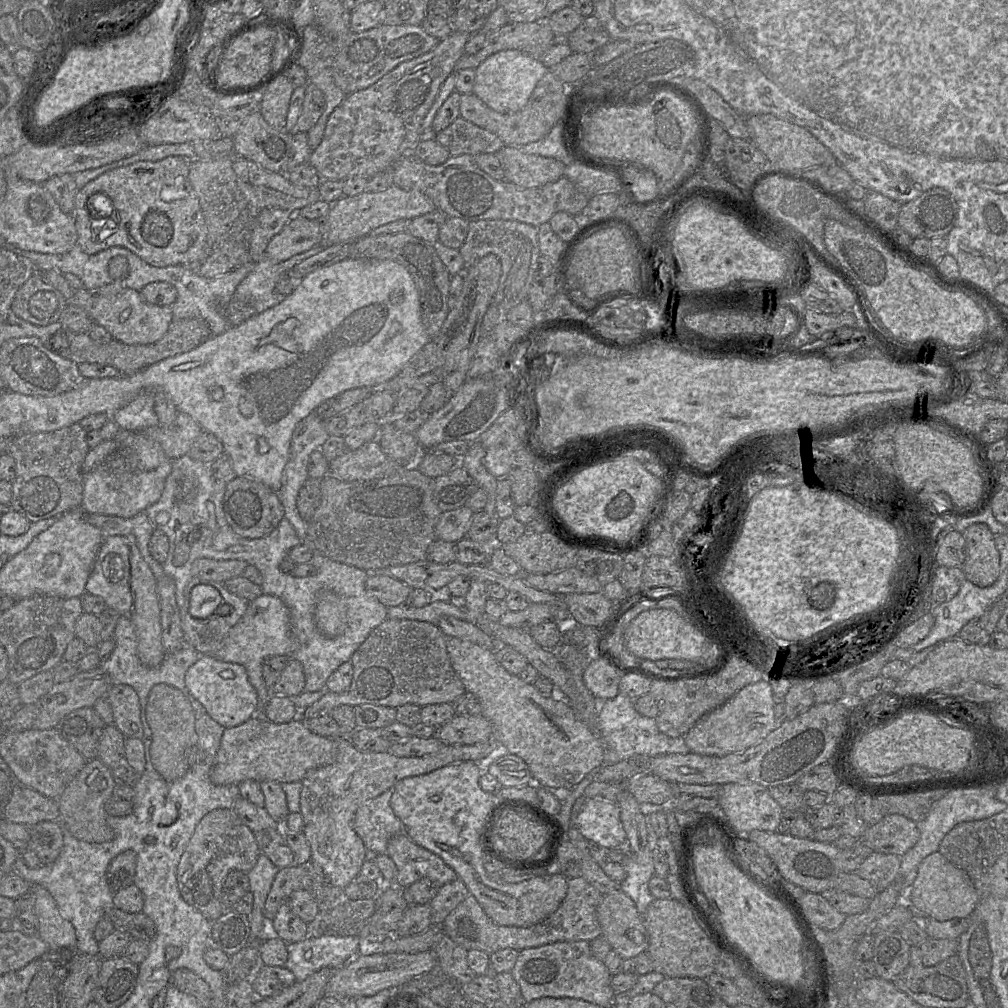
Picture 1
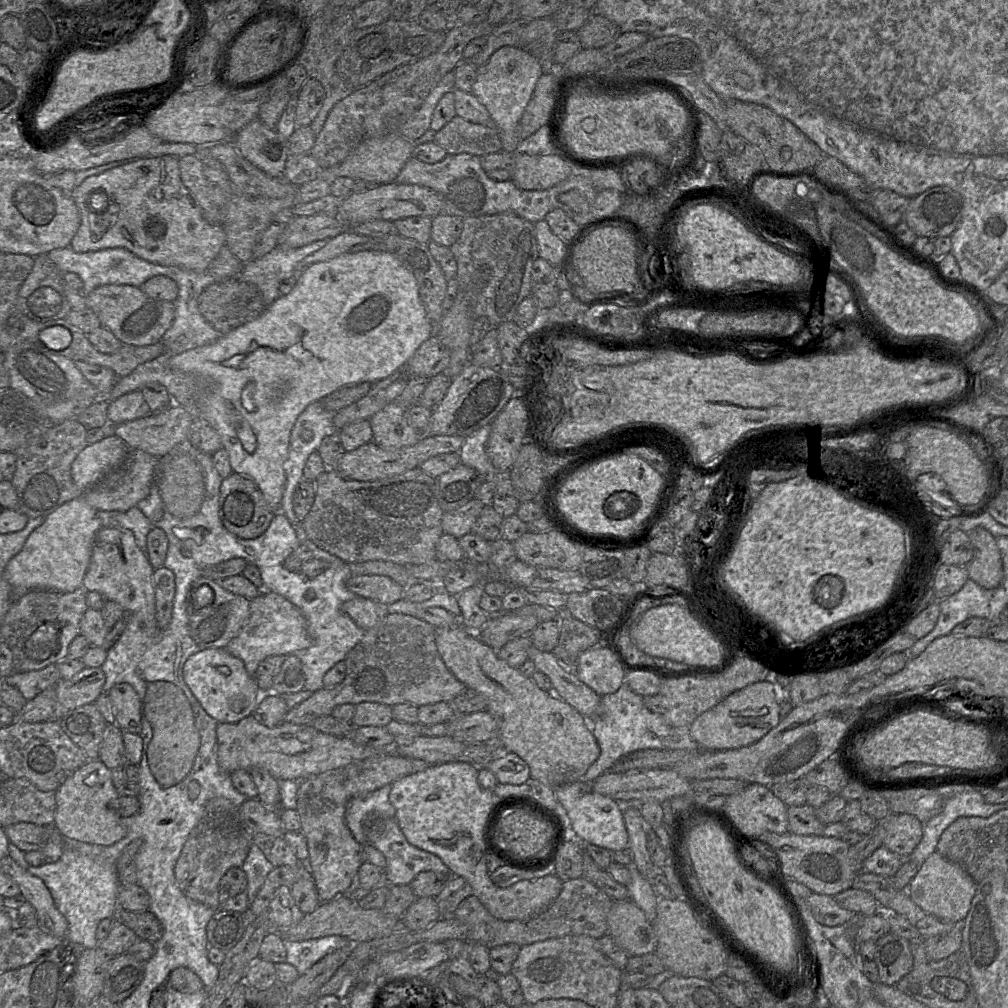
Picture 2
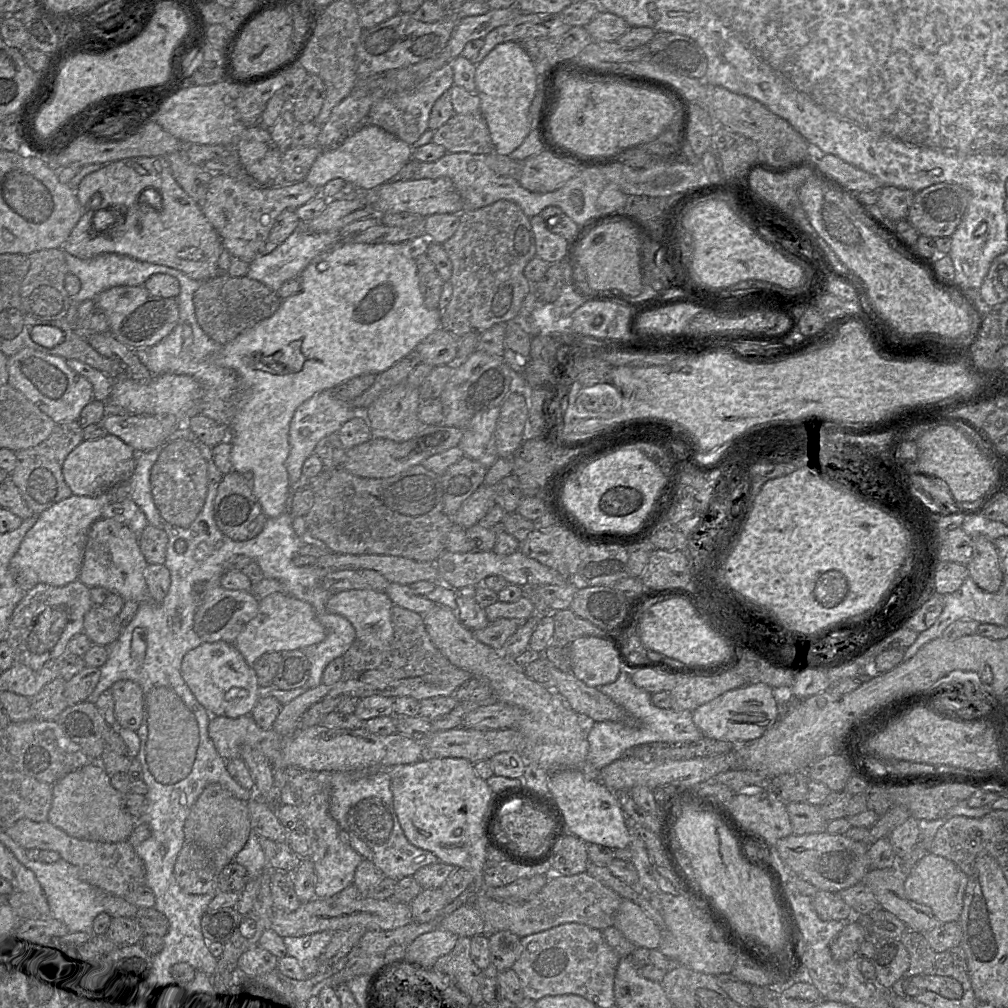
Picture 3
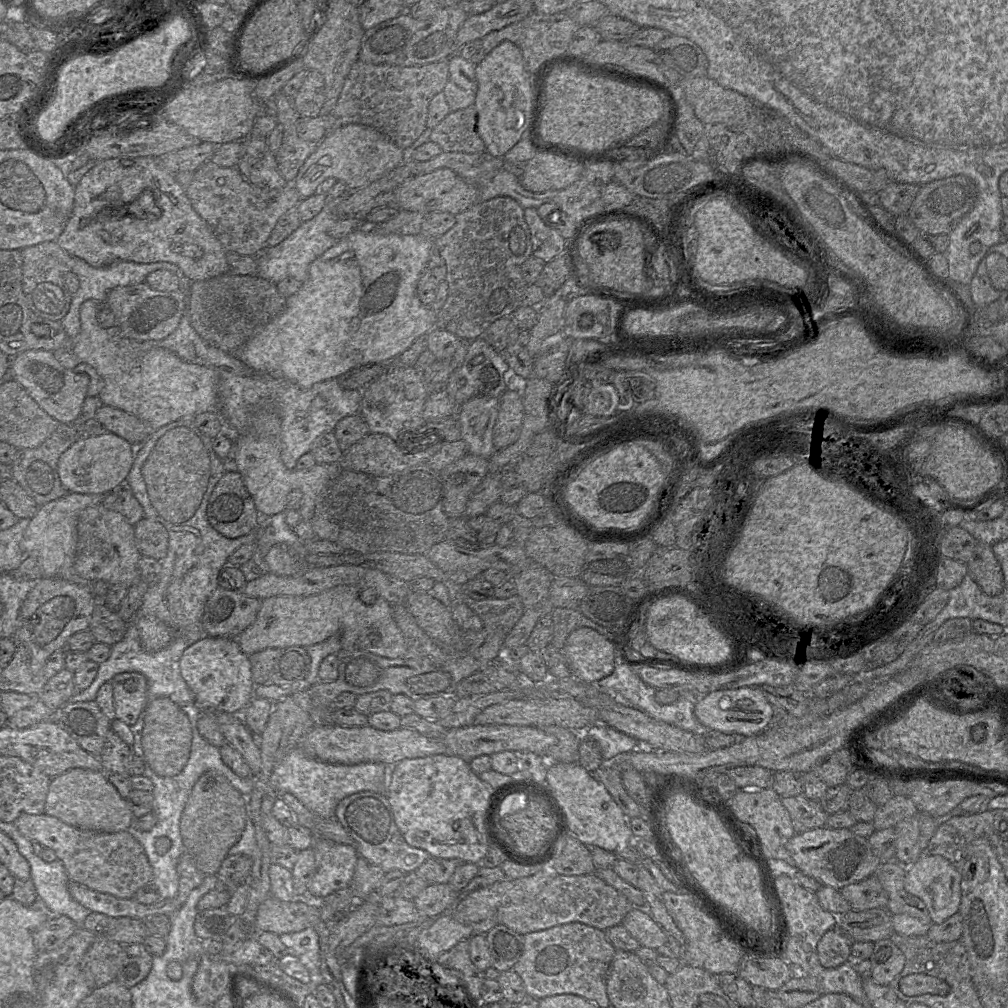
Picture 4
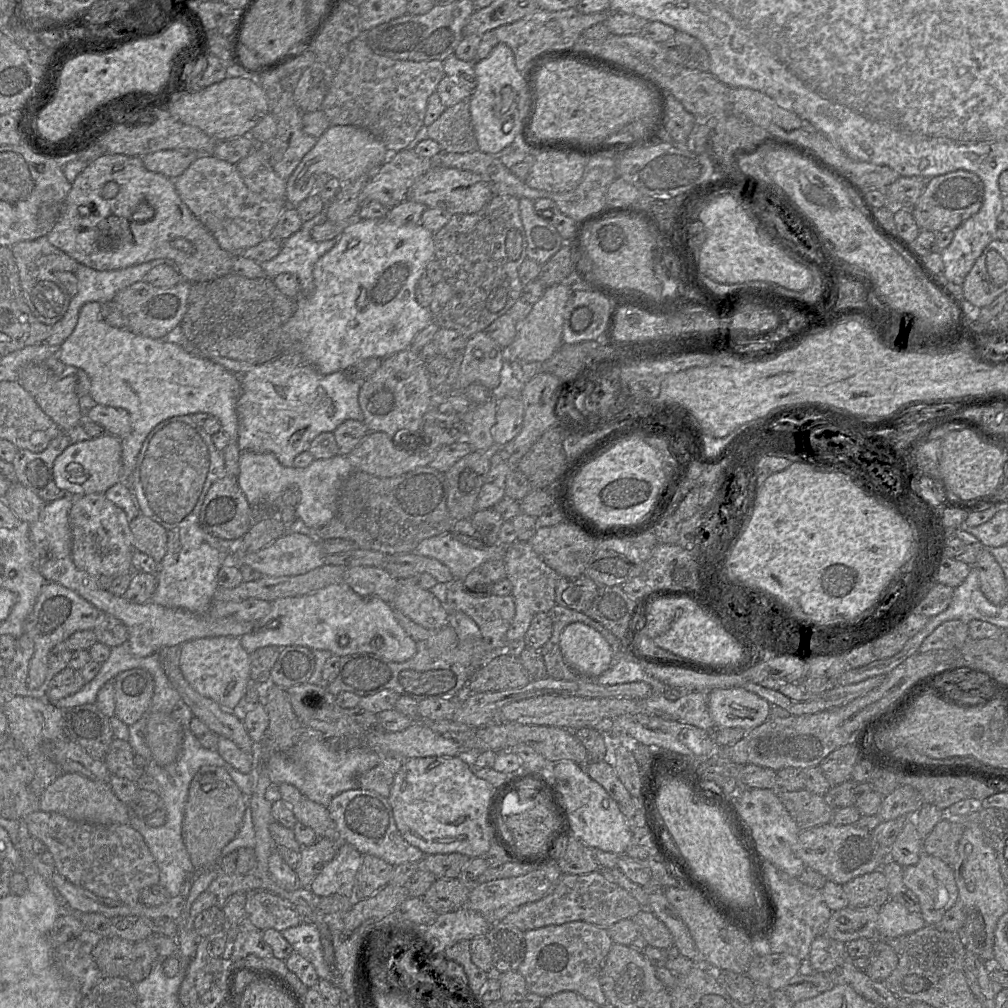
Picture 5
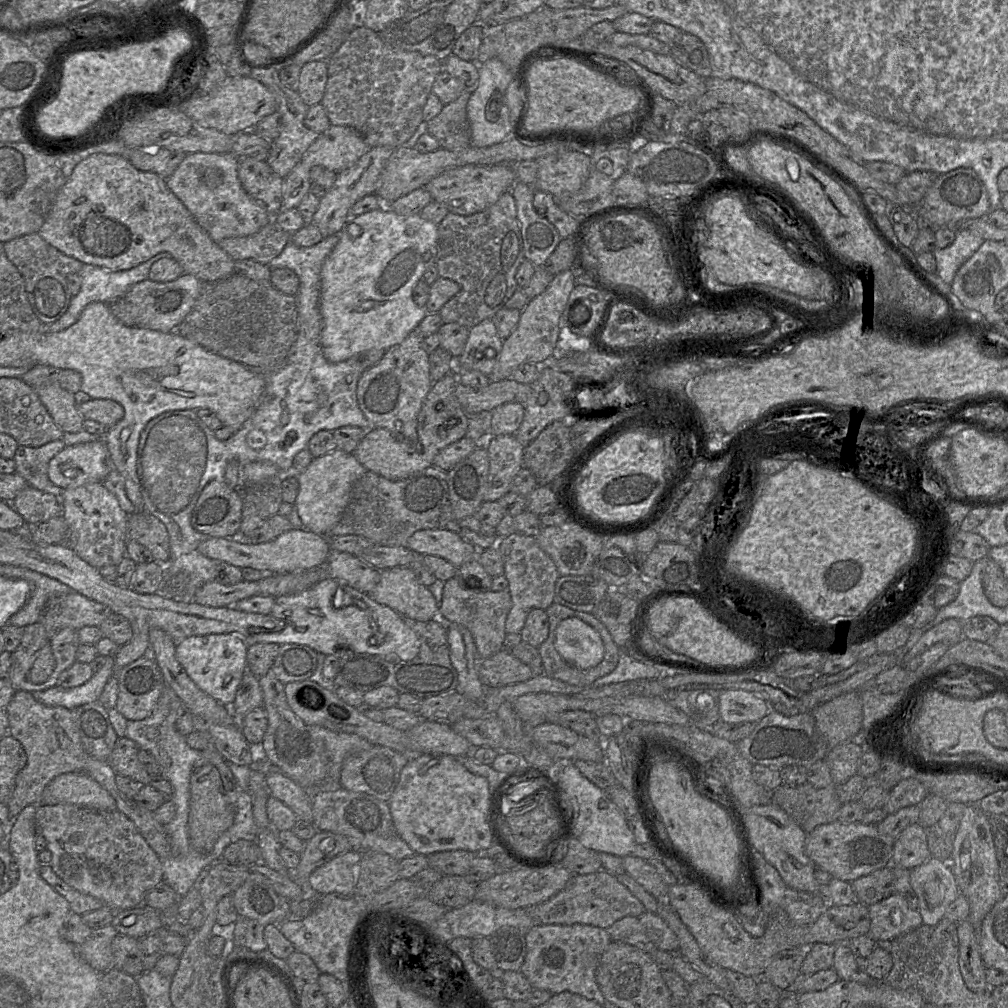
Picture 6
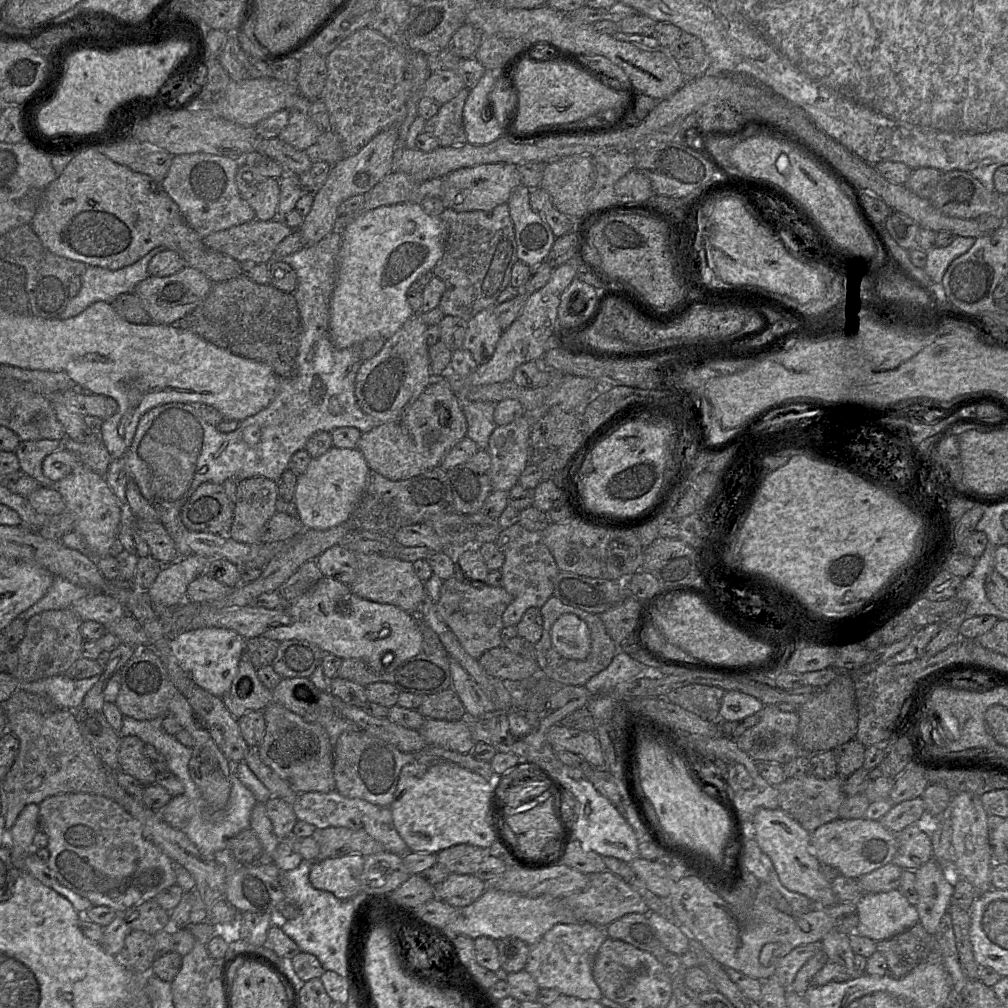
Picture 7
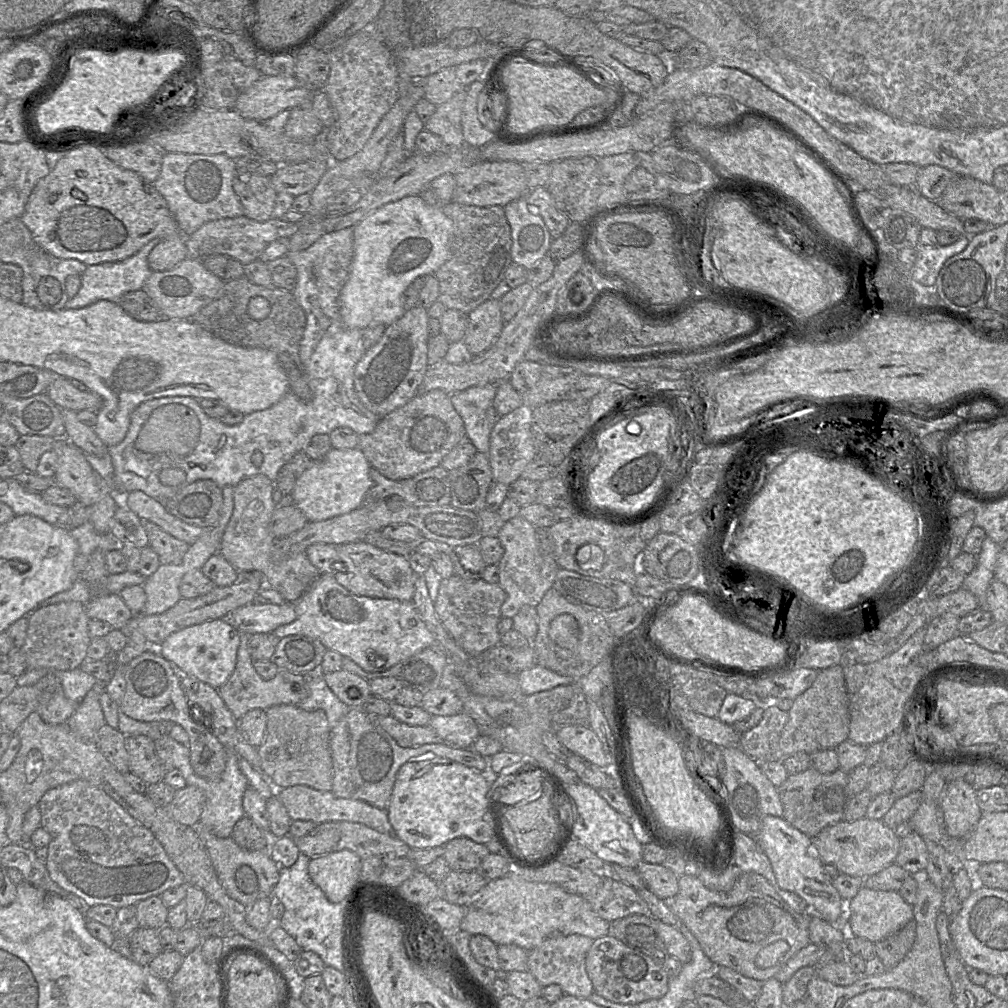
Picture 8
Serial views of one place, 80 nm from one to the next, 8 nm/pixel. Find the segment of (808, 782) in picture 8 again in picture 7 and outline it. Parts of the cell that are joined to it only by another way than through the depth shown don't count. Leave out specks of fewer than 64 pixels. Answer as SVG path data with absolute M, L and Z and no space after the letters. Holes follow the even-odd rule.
M806 773L798 778L786 778L774 787L777 790L779 808L811 833L819 826L839 818L839 810L846 797L843 784L844 778L839 774L829 779L821 779Z

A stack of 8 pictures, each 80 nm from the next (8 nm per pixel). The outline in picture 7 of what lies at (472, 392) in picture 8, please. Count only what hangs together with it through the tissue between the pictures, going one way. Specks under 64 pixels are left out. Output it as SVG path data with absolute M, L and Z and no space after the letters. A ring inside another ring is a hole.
M461 400L461 408L467 421L467 434L466 436L472 439L478 446L478 449L486 449L488 439L496 428L494 421L495 404L492 402Z

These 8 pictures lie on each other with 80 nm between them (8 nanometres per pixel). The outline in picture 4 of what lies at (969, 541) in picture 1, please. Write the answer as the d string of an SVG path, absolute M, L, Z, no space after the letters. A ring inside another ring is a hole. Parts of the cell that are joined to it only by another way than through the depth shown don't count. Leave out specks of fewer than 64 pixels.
M978 542L972 557L967 562L968 573L984 593L999 595L1004 589L1004 575L992 545Z

